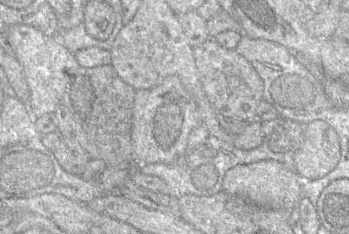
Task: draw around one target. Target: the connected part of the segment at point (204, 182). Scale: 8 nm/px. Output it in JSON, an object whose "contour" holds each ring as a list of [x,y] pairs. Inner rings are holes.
{"contour":[[[201,123],[190,133],[185,152],[173,163],[140,164],[137,168],[143,174],[161,178],[167,188],[167,193],[164,194],[175,198],[188,194],[210,196],[223,190],[225,173],[238,165],[250,164],[261,160],[276,160],[286,165],[290,170],[296,171],[294,152],[275,153],[269,148],[269,140],[270,138],[265,135],[260,146],[250,150],[241,150],[234,144],[224,142],[213,136],[205,125]]]}

